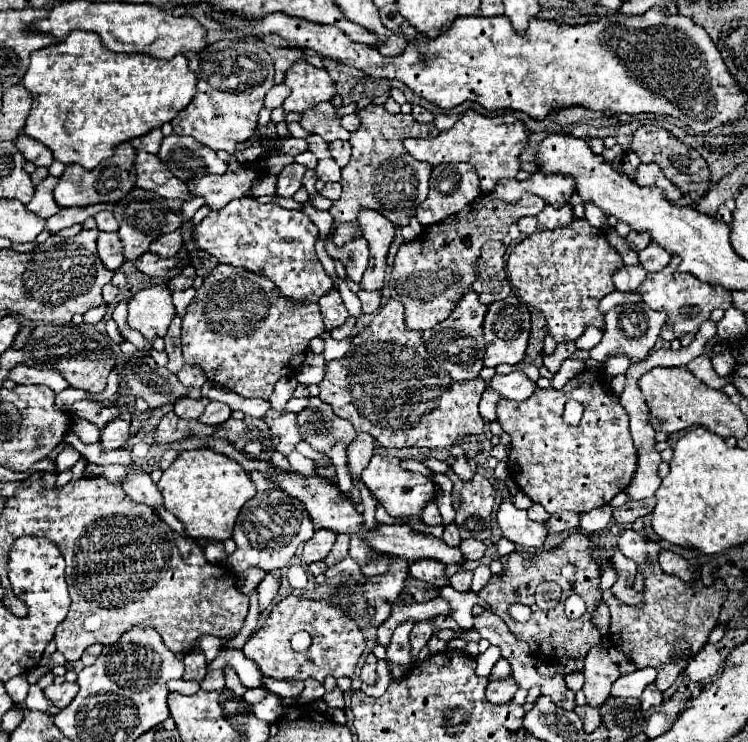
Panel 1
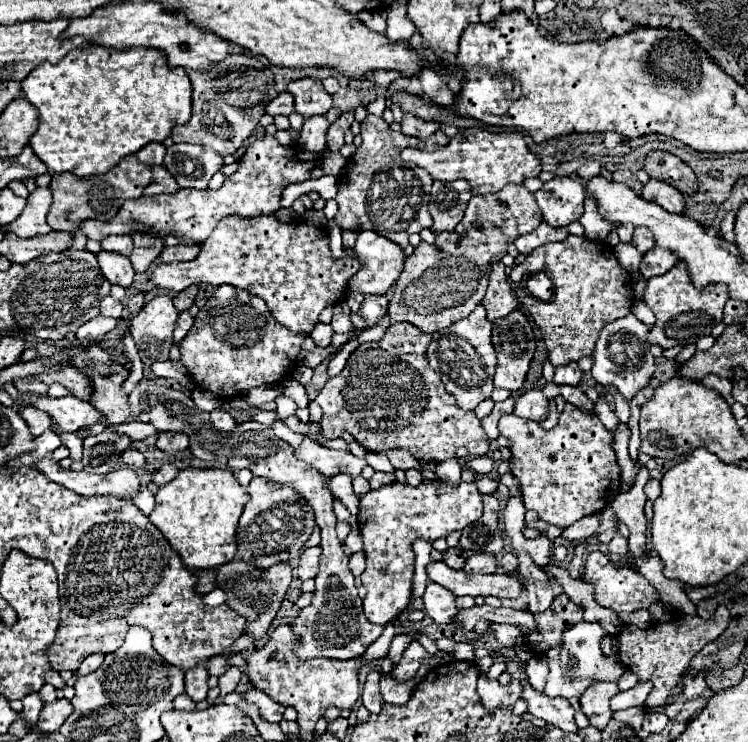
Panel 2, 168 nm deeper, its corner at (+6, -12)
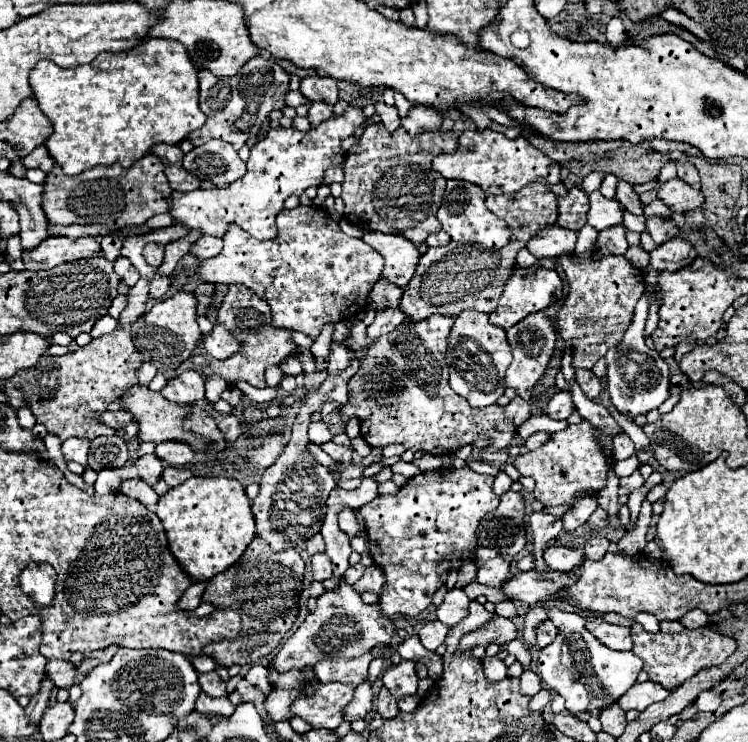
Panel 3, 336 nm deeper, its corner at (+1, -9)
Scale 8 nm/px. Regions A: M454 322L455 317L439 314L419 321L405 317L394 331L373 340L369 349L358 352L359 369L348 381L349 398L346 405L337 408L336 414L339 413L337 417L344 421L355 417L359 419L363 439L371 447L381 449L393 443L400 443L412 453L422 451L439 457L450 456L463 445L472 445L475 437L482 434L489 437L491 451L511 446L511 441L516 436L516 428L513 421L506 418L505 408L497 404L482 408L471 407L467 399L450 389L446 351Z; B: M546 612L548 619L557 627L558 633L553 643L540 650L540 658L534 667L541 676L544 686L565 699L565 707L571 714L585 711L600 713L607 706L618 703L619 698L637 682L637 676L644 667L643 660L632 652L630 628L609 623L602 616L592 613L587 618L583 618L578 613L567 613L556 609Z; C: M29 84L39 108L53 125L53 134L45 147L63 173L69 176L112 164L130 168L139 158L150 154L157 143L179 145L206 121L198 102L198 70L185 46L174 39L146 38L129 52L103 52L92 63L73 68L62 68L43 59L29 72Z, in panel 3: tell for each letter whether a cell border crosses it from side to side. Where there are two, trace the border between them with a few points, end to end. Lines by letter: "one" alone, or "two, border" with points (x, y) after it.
A: one
B: two, border (586, 618), (585, 627), (604, 644), (614, 649), (631, 652)
C: one

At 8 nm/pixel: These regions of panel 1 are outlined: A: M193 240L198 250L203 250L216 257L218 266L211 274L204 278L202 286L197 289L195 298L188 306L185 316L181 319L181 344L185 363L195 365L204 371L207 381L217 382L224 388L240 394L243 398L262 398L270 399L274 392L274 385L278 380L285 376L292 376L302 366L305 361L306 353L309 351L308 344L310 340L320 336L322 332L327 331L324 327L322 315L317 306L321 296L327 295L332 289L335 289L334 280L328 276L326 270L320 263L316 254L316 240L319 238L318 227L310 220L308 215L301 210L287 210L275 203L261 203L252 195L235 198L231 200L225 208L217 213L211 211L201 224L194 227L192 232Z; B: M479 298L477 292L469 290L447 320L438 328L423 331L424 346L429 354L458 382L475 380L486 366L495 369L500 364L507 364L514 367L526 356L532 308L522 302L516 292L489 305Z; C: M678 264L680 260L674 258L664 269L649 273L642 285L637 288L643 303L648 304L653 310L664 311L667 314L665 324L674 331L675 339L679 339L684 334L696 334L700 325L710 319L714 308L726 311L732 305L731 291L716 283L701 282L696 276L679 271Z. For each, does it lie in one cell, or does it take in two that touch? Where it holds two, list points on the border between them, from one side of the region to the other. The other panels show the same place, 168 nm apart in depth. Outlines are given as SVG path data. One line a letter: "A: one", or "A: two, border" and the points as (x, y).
A: two, border (219, 264), (225, 263), (244, 267), (264, 275), (285, 296), (295, 303), (316, 303)
B: two, border (489, 305), (483, 317), (482, 325), (483, 337), (487, 343), (482, 358), (485, 366)
C: one

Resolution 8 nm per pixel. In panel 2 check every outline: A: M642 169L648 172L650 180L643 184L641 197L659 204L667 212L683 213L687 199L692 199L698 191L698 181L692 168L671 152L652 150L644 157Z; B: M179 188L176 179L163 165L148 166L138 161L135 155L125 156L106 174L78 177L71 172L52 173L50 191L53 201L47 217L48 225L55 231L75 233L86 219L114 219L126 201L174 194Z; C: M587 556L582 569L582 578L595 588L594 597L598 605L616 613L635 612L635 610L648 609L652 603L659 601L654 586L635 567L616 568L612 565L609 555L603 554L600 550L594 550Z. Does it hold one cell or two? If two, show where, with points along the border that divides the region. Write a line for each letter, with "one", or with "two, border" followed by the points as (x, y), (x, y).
A: two, border (650, 179), (660, 179), (669, 183), (687, 198)
B: two, border (151, 167), (150, 180), (141, 192), (141, 196)
C: one

